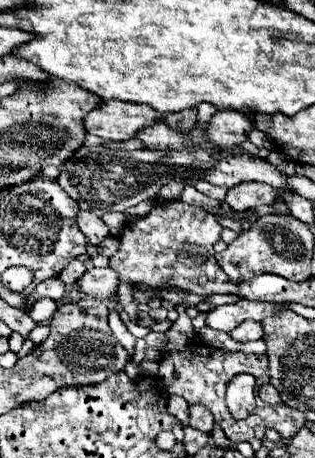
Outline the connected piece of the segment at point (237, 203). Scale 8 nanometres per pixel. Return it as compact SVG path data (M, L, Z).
M241 182L241 186L233 186L227 192L225 202L233 210L249 210L261 204L271 204L273 200L273 190L269 186L261 186L261 182Z

